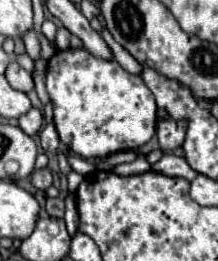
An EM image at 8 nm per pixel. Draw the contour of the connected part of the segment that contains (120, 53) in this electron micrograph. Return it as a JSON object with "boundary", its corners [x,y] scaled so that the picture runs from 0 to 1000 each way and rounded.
{"boundary":[[[477,115],[468,123],[468,146],[486,153],[486,169],[514,184],[514,199],[523,199],[523,230],[578,268],[578,276],[596,276],[596,284],[624,284],[624,291],[642,291],[651,284],[651,245],[633,238],[633,230],[615,230],[541,161],[523,161],[523,146]]]}

